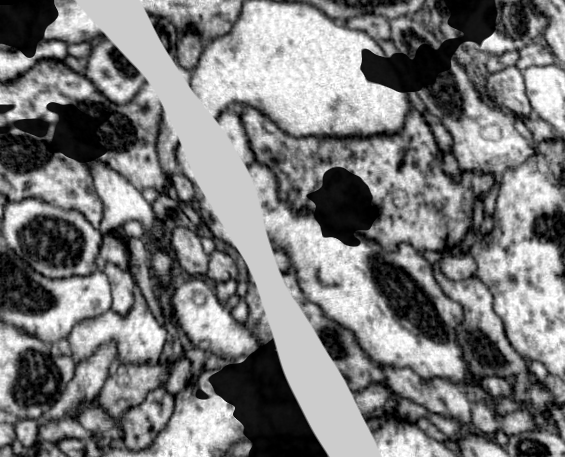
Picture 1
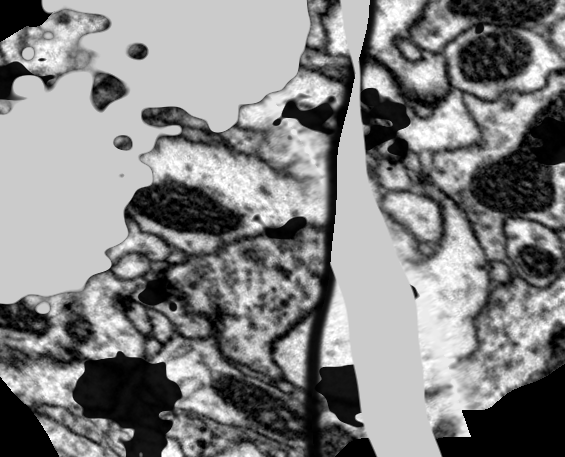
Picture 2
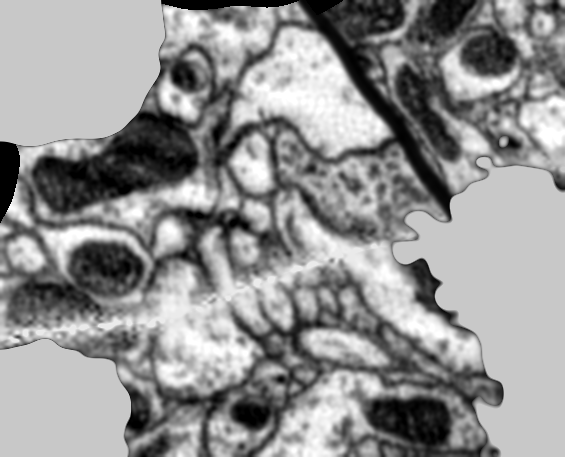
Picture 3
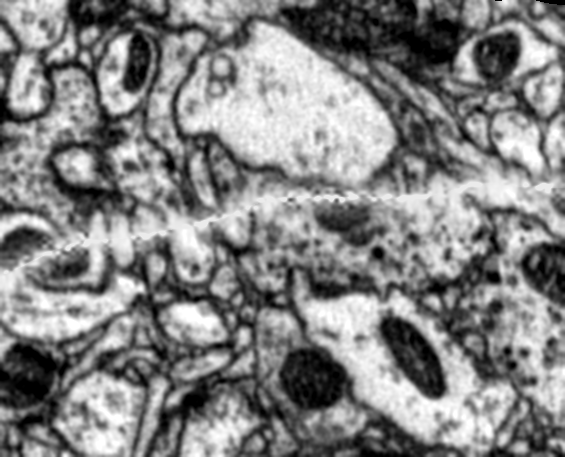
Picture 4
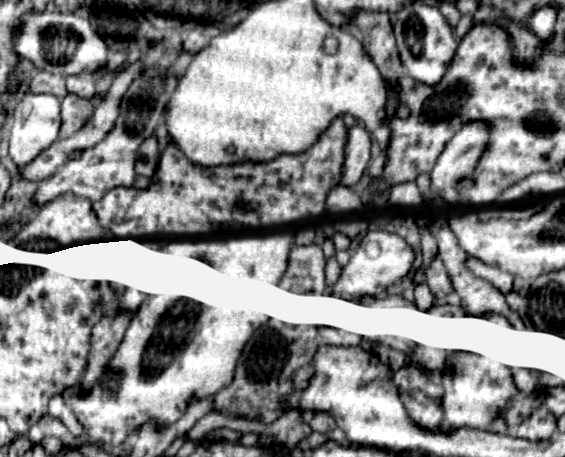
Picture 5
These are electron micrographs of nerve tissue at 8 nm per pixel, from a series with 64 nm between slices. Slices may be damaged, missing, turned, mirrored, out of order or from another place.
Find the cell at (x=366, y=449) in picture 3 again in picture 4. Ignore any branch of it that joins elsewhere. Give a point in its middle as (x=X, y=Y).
(x=255, y=445)

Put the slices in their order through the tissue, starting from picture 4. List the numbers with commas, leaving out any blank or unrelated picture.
4, 5, 1, 2, 3

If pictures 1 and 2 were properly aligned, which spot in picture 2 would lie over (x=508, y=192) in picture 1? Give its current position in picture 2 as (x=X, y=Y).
(x=135, y=344)

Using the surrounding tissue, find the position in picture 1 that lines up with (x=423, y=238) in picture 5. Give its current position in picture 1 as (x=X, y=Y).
(x=150, y=293)

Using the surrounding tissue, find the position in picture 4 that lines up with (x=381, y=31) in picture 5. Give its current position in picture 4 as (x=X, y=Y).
(x=170, y=56)

